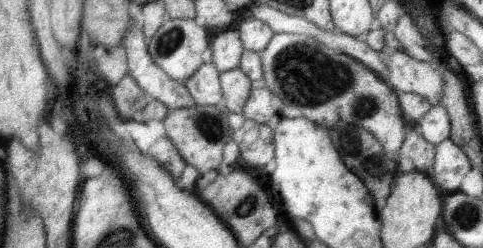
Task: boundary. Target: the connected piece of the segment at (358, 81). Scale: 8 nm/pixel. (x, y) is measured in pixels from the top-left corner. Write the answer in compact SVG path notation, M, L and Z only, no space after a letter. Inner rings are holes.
M276 33L258 55L266 81L264 85L278 95L282 103L278 111L280 117L306 117L320 127L334 127L334 123L346 121L368 129L390 157L402 147L408 125L402 119L396 91L354 57L338 53L310 35L290 33Z

